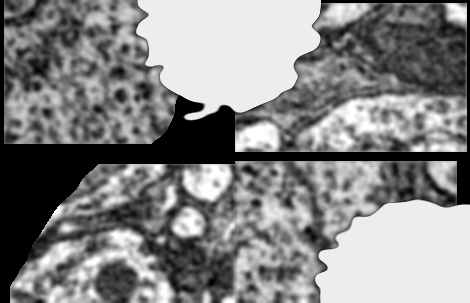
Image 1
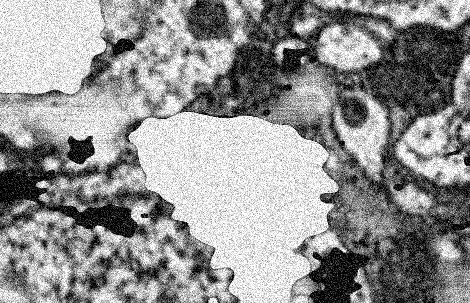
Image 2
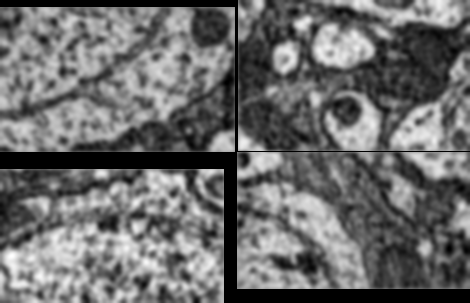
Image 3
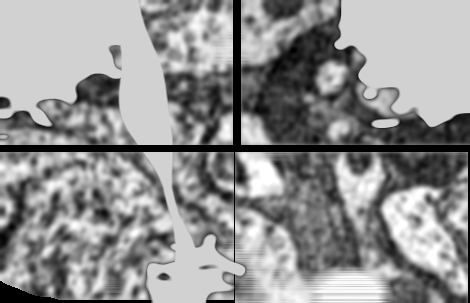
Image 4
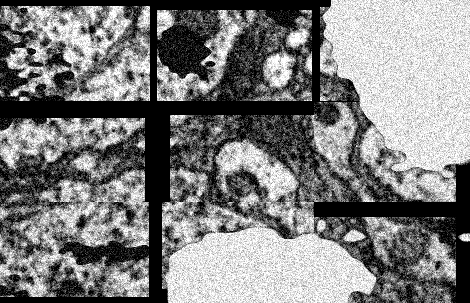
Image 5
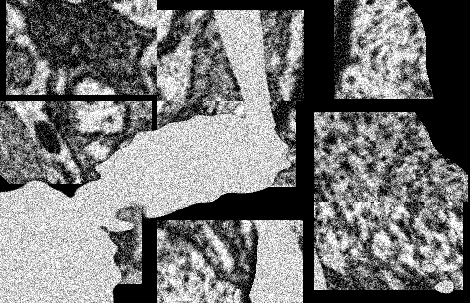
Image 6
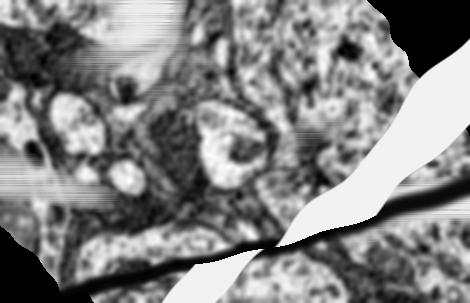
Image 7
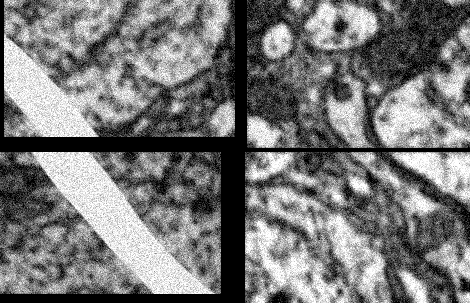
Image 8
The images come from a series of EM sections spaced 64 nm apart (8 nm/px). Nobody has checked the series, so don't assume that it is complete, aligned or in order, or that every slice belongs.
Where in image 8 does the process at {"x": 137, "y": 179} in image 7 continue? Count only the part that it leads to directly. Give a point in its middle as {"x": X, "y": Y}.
{"x": 277, "y": 43}

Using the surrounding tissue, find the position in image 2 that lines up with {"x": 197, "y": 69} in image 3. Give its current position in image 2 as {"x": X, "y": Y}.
{"x": 198, "y": 60}

